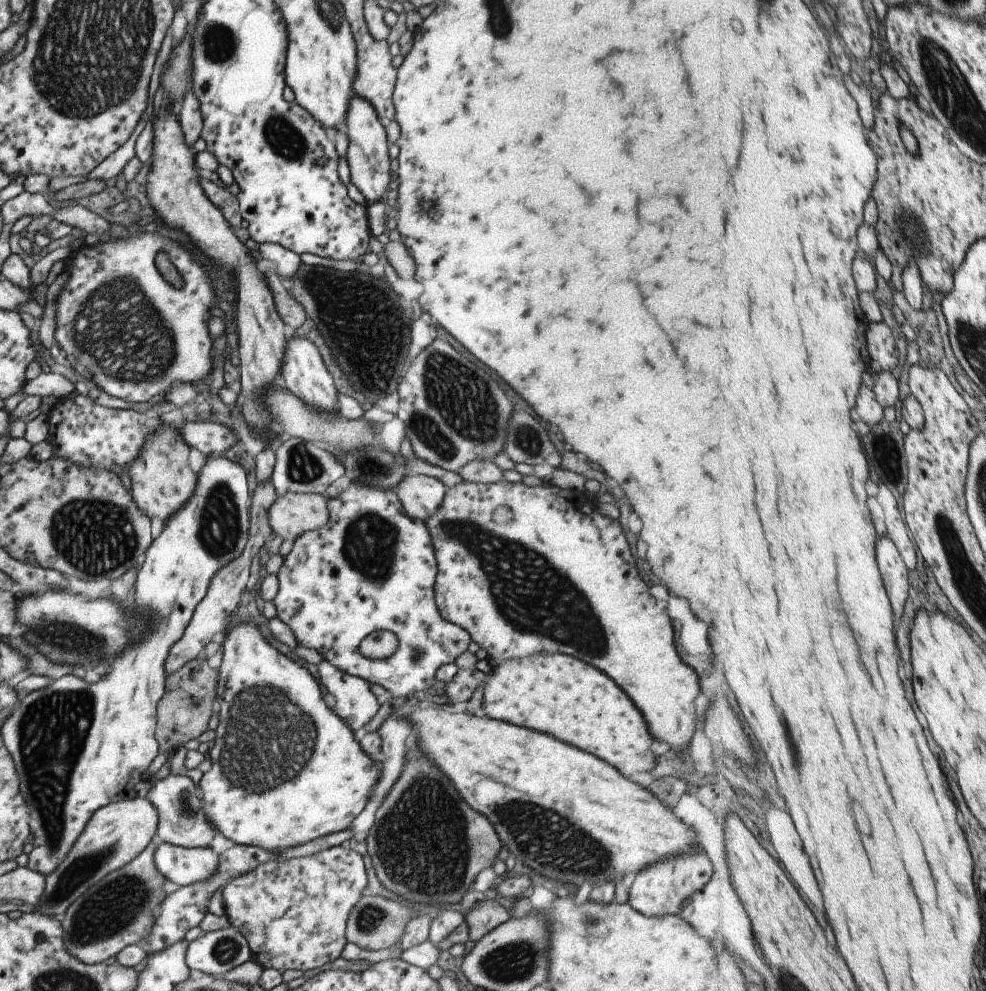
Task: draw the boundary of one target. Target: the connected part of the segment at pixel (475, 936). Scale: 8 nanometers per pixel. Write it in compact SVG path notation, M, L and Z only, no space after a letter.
M486 900L475 902L474 907L467 910L463 916L463 921L467 924L469 939L474 942L484 938L488 932L504 924L510 916L508 911L496 900Z

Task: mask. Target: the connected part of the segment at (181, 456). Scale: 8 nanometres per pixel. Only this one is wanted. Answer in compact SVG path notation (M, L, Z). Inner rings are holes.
M166 424L164 428L156 430L152 436L148 436L148 438L146 438L146 446L142 448L140 456L138 456L136 462L134 462L132 466L128 466L127 469L131 478L132 498L136 506L138 506L150 520L158 518L163 524L166 524L166 522L190 500L190 496L192 496L194 490L196 490L196 480L198 480L198 478L196 478L196 472L192 470L190 463L188 463L188 455L190 454L188 444L182 440L178 428L180 428L180 426L176 426L175 424Z

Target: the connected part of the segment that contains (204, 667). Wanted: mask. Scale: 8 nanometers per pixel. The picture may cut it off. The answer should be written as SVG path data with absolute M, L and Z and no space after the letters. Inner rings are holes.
M194 659L186 663L180 670L165 676L165 692L157 706L157 725L155 730L160 753L172 753L173 749L189 740L197 739L208 730L208 722L212 712L217 708L219 690L217 682L219 673L211 668L207 660Z

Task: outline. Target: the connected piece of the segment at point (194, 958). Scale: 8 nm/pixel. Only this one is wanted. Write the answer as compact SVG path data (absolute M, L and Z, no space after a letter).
M232 925L207 931L190 941L186 950L186 964L192 970L208 975L223 975L244 964L251 956L246 937Z

